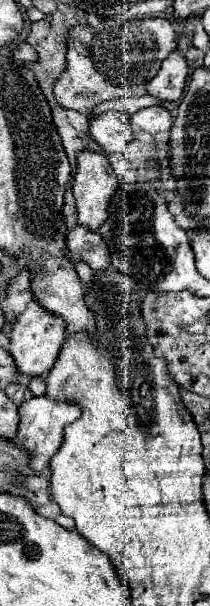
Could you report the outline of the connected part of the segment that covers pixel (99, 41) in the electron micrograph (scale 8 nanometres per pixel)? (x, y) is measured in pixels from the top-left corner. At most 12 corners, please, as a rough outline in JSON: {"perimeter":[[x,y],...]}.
{"perimeter":[[106,18],[68,32],[54,84],[90,116],[106,100],[146,96],[176,48],[166,18]]}

